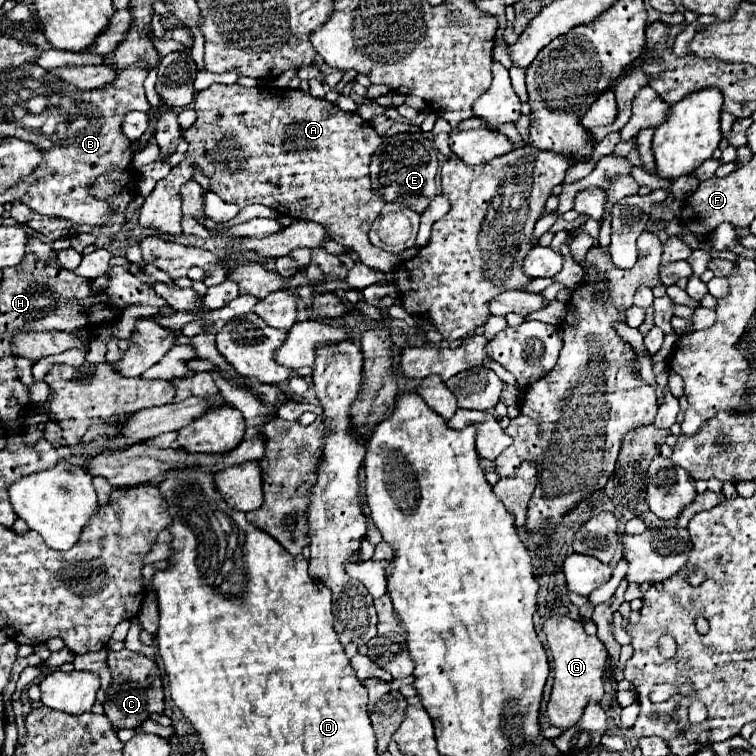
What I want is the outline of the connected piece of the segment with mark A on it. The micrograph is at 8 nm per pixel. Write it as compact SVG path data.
M215 83L199 91L193 109L197 111L197 121L191 129L183 133L183 137L189 141L187 159L173 167L171 173L161 179L151 191L151 195L145 199L139 211L141 227L155 229L159 235L181 235L179 187L191 179L193 169L201 169L211 179L211 191L217 193L225 203L235 203L241 209L253 203L261 203L275 209L279 215L315 221L323 225L331 239L335 239L339 245L351 247L359 255L359 261L369 269L389 273L401 263L397 255L371 245L367 237L371 223L379 217L385 205L385 201L381 201L381 195L373 193L369 179L371 157L379 149L383 139L357 113L345 113L335 103L315 99L301 89L275 89L261 85L241 87L239 83Z

